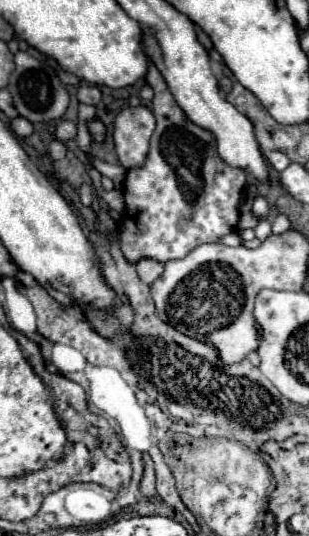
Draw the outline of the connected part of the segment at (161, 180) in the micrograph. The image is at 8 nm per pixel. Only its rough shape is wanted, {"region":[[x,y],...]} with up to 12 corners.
{"region":[[152,62],[158,124],[116,238],[166,264],[236,230],[246,170]]}

